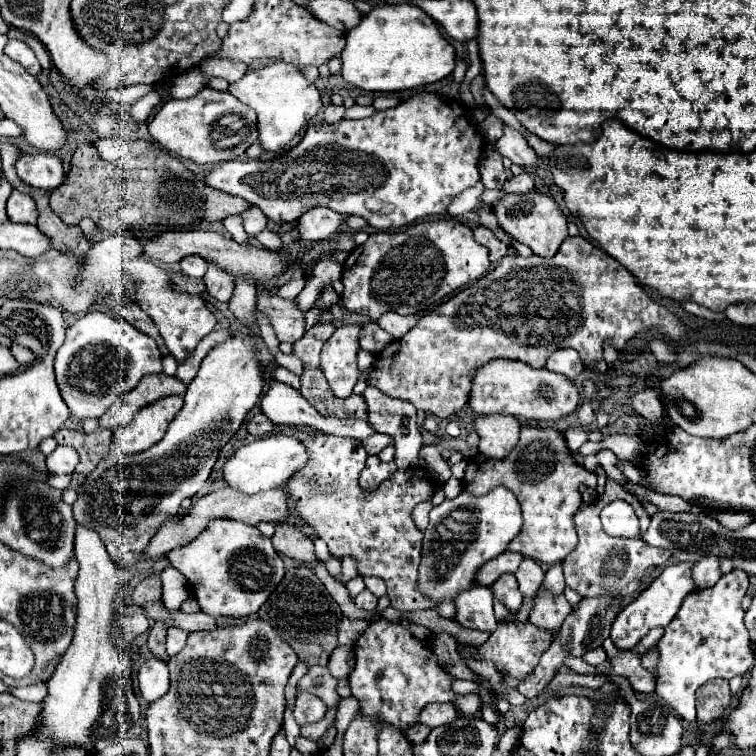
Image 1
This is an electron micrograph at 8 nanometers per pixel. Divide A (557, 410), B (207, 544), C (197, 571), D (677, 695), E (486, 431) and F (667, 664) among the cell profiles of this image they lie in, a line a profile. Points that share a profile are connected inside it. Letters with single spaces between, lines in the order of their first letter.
A
B C
D F
E

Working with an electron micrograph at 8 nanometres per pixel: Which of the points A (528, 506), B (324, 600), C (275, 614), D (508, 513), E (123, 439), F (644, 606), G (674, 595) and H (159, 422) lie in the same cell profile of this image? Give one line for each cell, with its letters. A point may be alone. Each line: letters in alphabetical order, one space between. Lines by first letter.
A
B C
D
E H
F G

